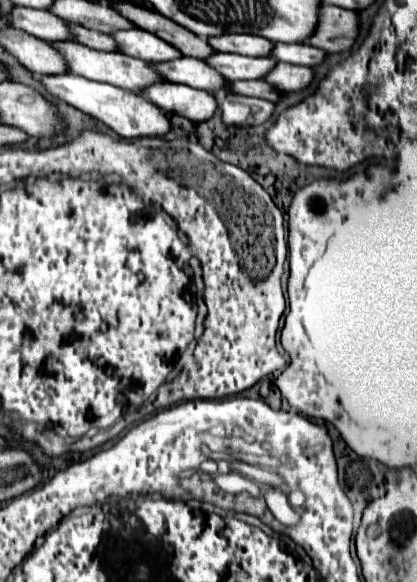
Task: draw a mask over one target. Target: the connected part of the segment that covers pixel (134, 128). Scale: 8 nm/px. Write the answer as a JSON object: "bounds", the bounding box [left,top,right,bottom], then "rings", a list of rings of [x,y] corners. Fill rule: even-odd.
{"bounds":[36,74,170,138],"rings":[[[54,74],[54,76],[36,76],[40,86],[58,102],[66,102],[84,114],[104,122],[110,130],[114,130],[122,138],[140,138],[140,136],[164,136],[170,130],[170,122],[164,116],[164,112],[154,106],[152,102],[144,100],[138,94],[132,94],[128,90],[102,84],[102,82],[92,82],[82,76],[74,74]]]}

